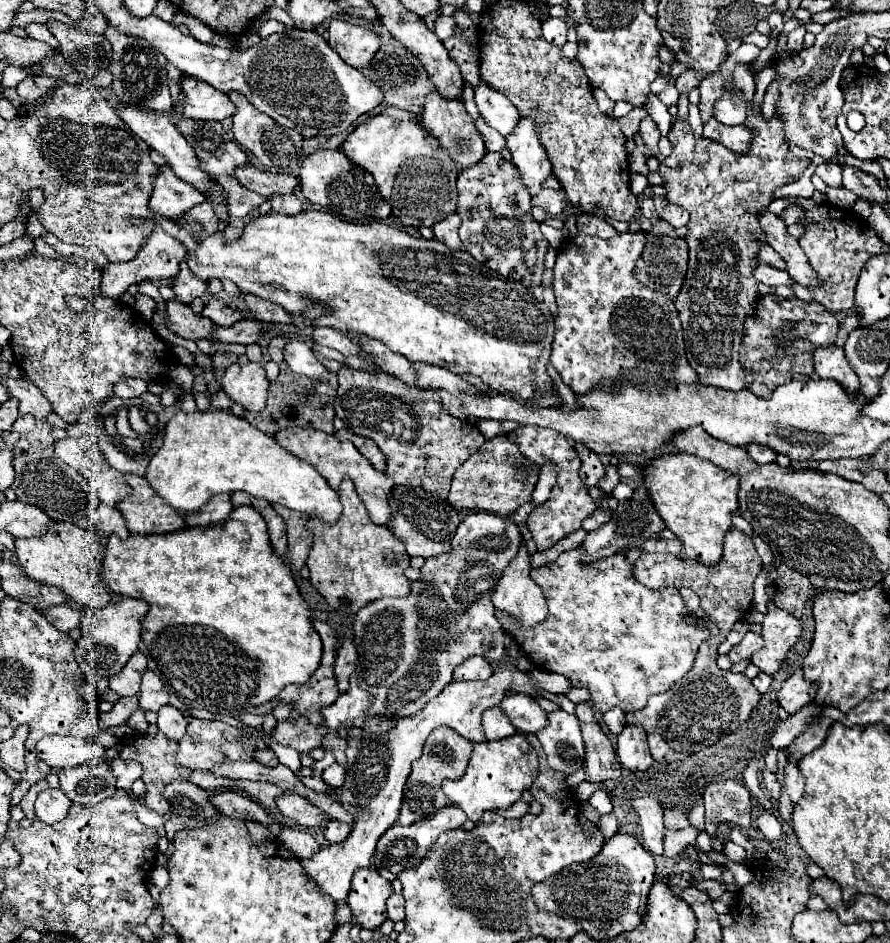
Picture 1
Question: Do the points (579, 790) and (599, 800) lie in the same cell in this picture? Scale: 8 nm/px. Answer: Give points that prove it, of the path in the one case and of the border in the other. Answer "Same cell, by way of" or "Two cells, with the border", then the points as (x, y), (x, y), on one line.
Two cells, with the border (588, 802), (588, 798), (590, 798), (590, 796), (592, 796), (592, 794), (594, 794), (596, 790), (604, 790), (612, 801)

